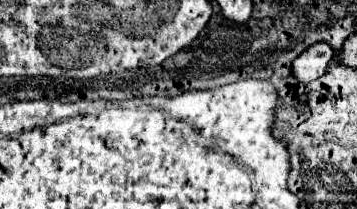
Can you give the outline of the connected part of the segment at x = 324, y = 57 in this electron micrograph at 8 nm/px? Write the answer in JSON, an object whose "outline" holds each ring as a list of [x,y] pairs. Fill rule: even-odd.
{"outline":[[[315,43],[311,47],[307,47],[295,61],[293,61],[293,75],[303,83],[307,81],[315,81],[319,79],[329,61],[333,59],[335,51],[329,43]]]}

